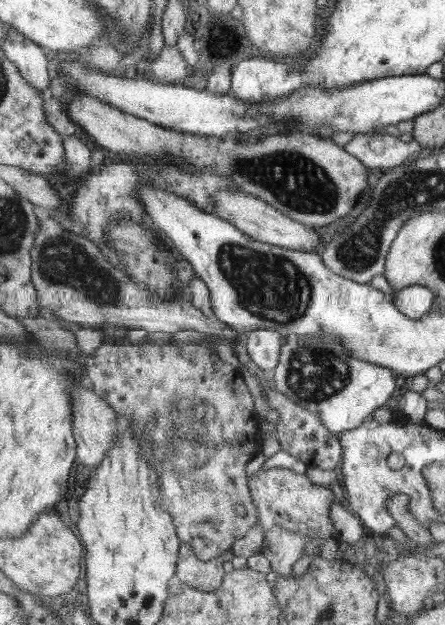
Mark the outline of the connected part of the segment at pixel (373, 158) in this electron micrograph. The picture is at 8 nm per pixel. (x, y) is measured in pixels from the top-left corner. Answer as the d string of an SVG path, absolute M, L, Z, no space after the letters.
M374 132L354 133L343 149L370 168L393 169L414 154L423 154L416 140L402 142L398 137Z

